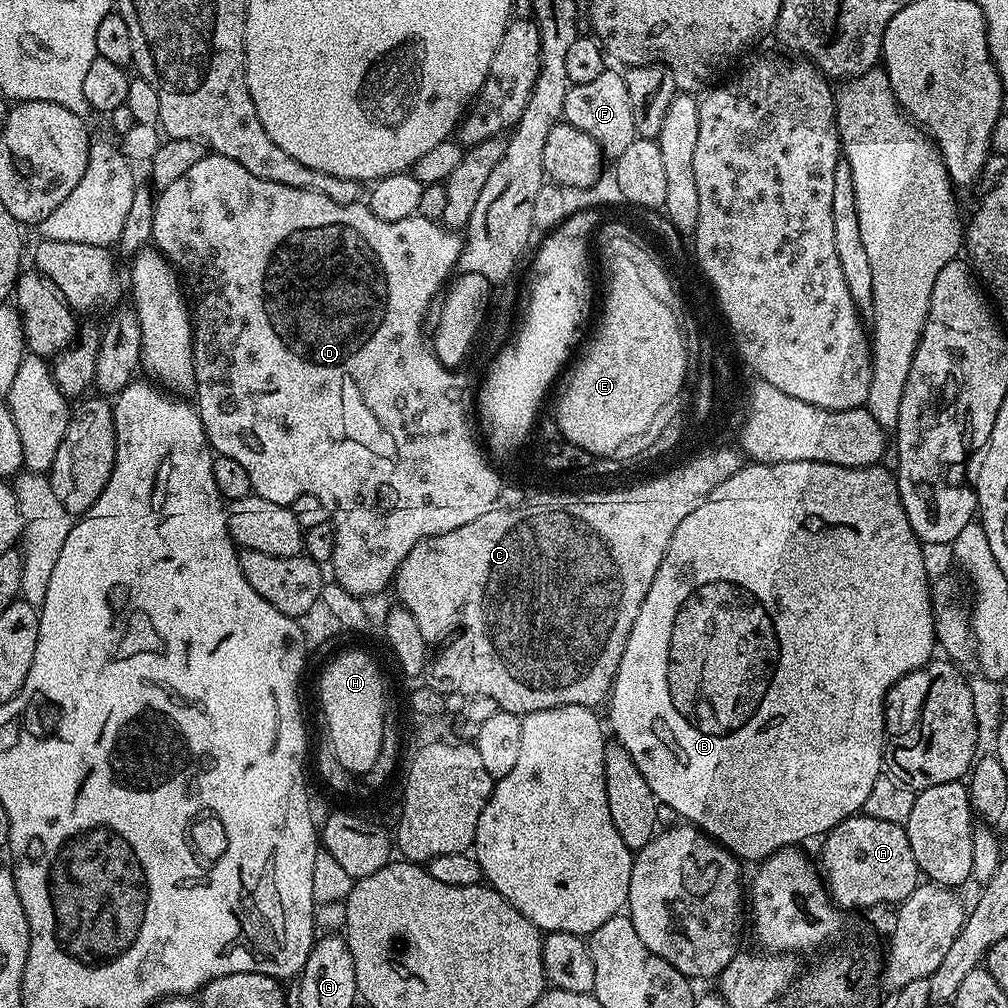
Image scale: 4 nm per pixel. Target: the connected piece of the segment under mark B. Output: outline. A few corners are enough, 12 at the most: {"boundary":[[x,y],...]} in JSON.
{"boundary":[[884,466],[682,518],[606,724],[741,861],[823,837],[937,651]]}

